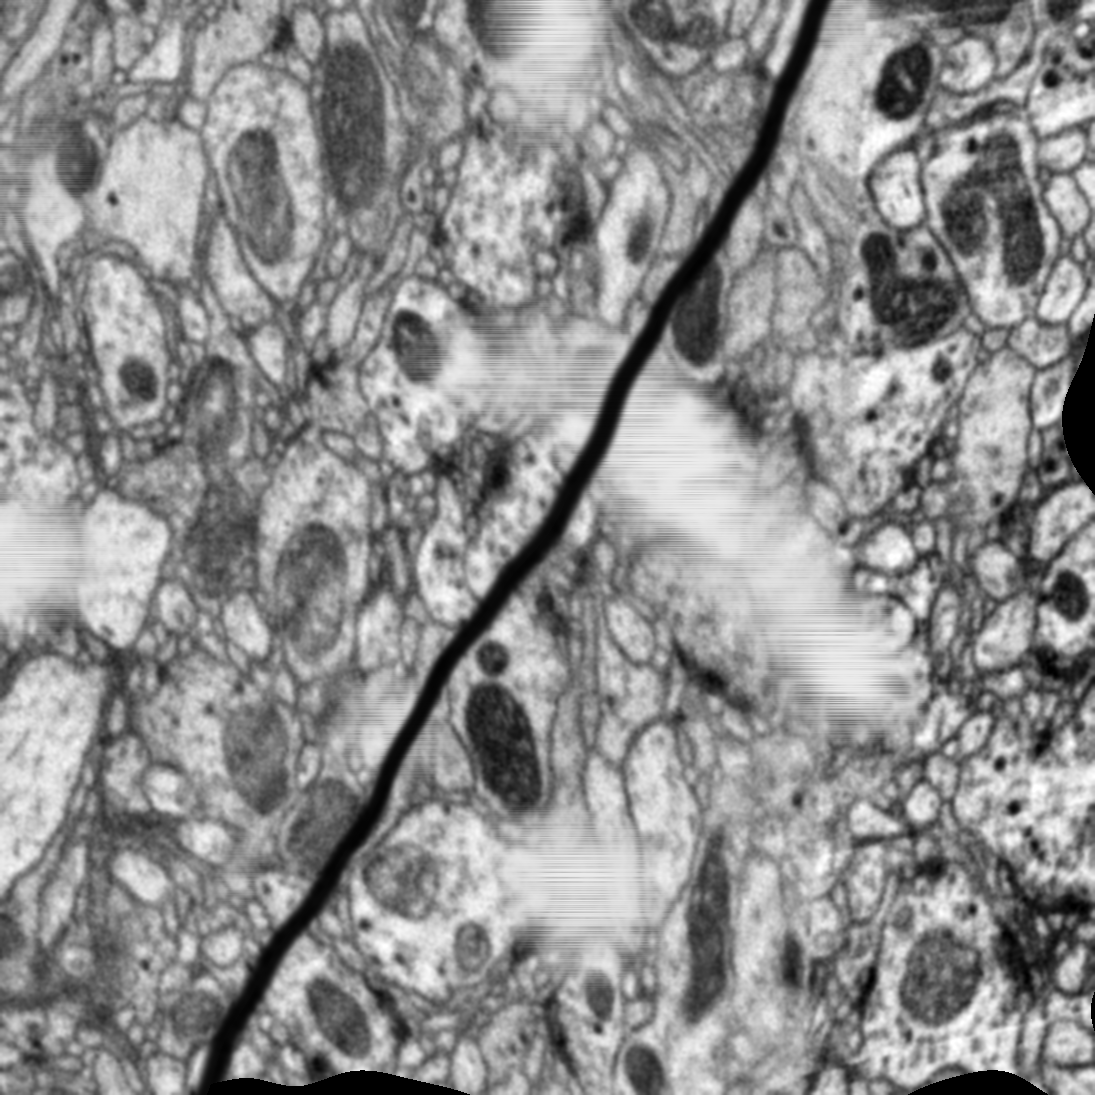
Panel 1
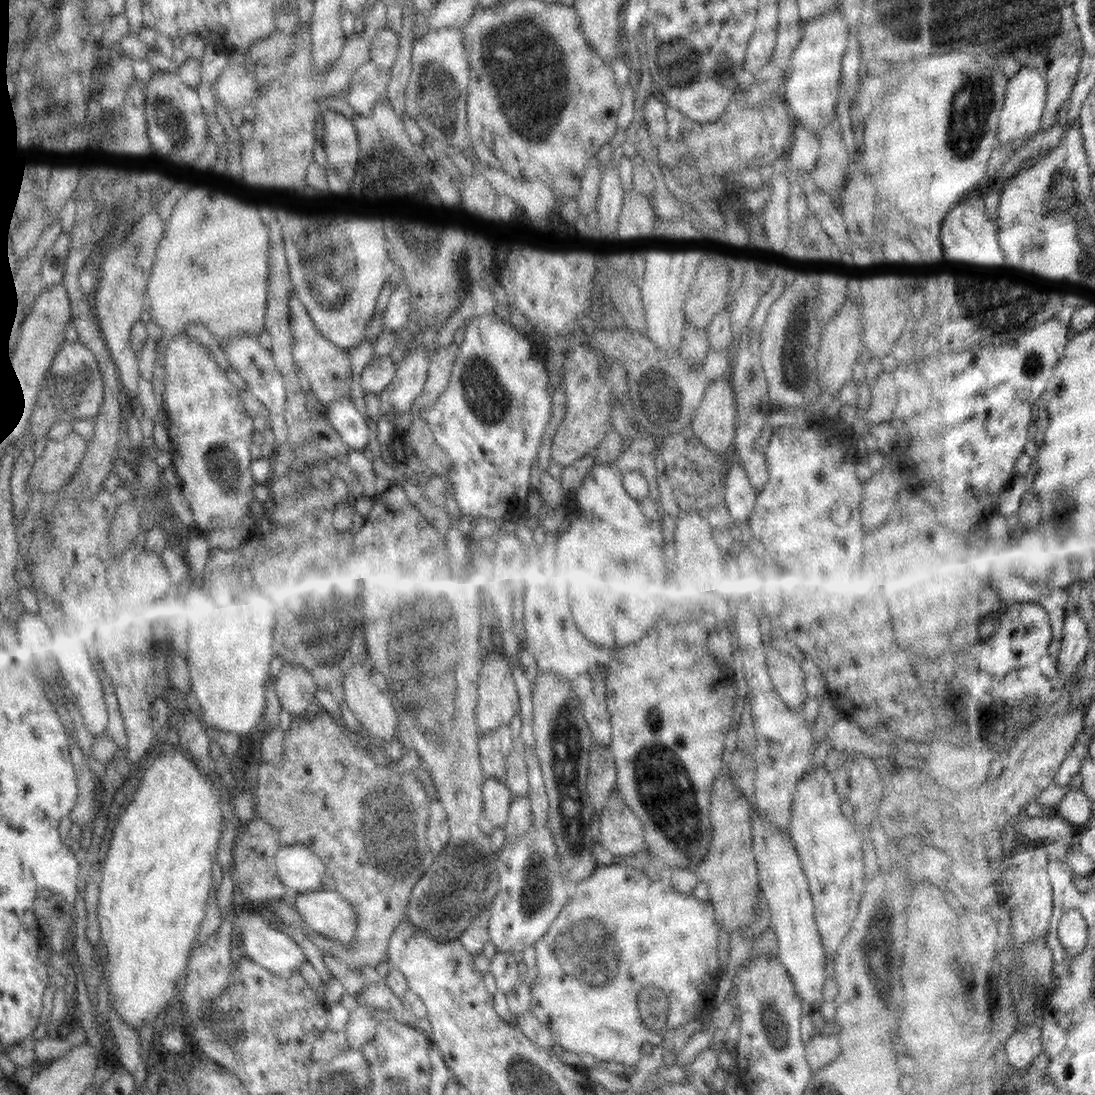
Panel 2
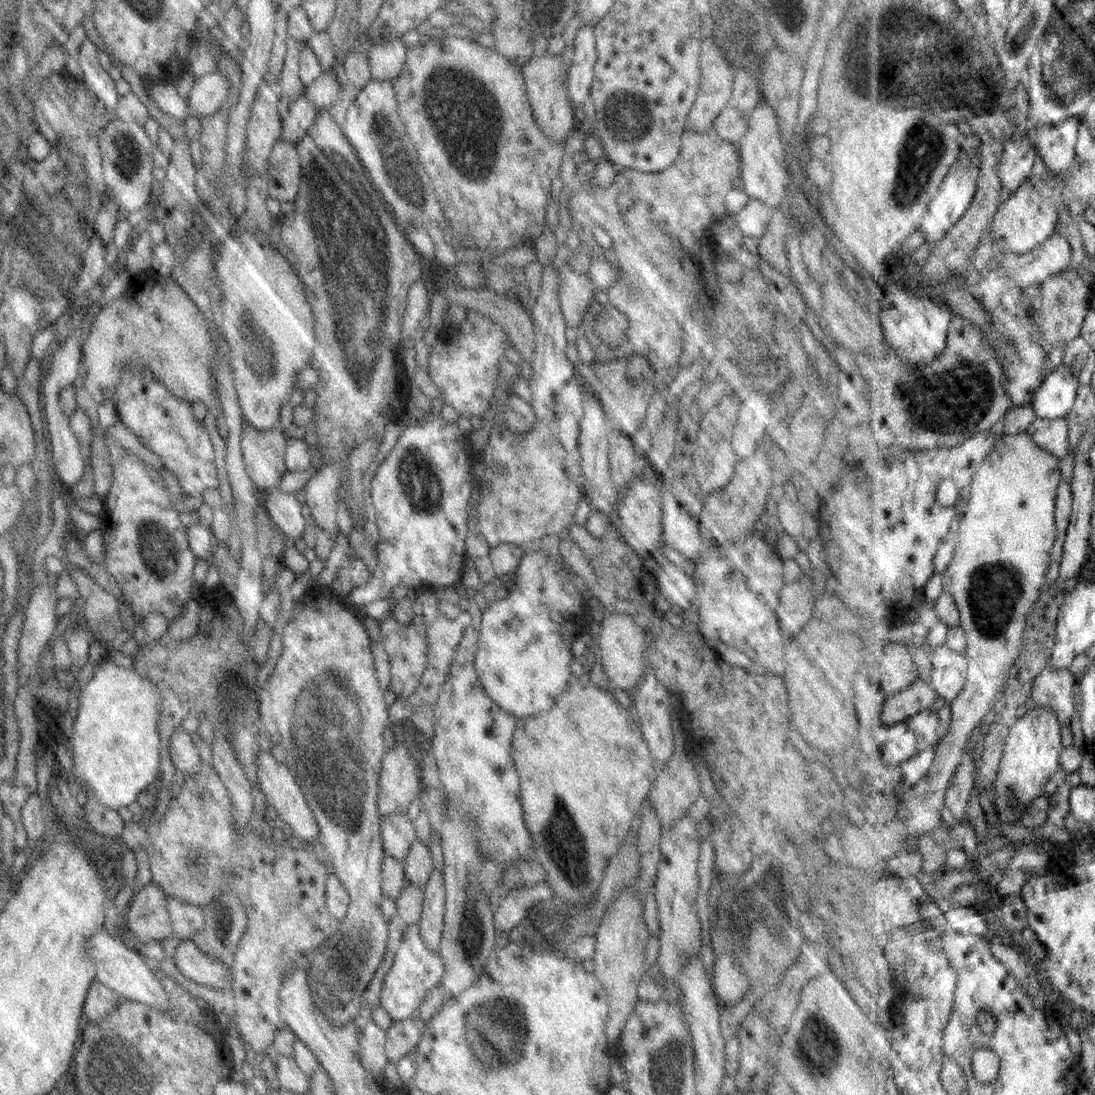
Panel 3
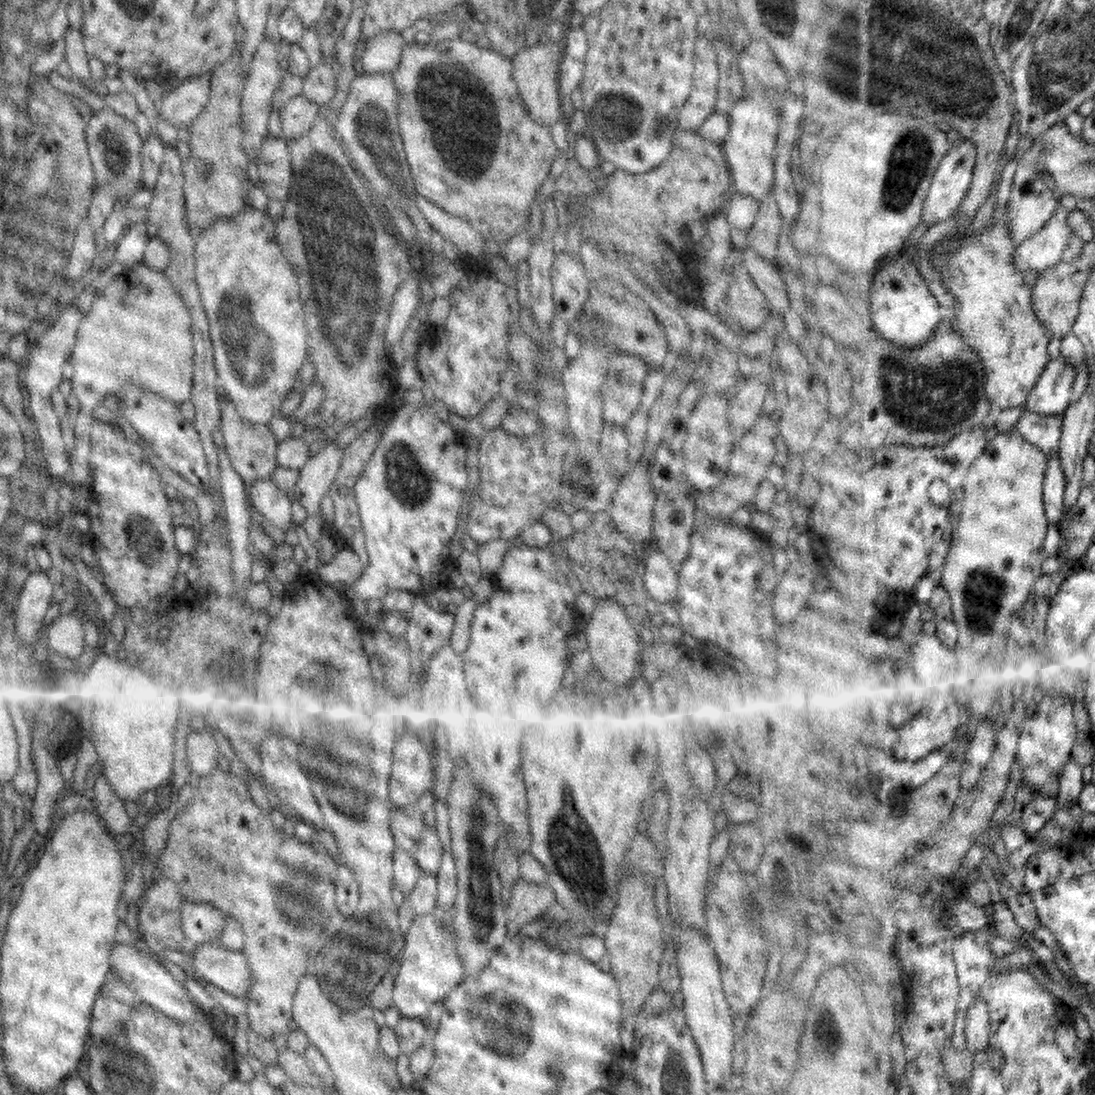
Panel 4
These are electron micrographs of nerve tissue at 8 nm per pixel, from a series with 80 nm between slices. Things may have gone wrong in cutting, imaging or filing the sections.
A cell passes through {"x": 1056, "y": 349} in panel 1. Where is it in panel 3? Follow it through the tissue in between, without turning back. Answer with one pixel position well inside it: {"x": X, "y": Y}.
{"x": 1054, "y": 436}

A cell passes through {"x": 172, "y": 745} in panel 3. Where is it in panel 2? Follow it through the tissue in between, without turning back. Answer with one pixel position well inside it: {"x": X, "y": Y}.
{"x": 295, "y": 690}

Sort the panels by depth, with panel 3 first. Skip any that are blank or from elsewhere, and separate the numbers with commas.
3, 4, 2, 1

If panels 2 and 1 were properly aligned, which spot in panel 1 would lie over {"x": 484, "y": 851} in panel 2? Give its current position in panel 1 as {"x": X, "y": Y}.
{"x": 353, "y": 796}

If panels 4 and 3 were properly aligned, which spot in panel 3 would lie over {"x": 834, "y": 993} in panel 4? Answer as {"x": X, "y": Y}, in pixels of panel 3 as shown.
{"x": 824, "y": 993}

